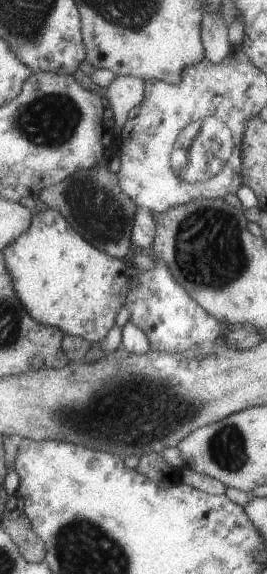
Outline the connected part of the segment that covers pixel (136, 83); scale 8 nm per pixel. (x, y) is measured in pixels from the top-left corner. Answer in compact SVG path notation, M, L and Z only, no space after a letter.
M118 75L107 90L106 96L110 99L115 110L115 121L118 136L122 134L128 120L128 112L140 106L145 97L146 81L134 75Z

